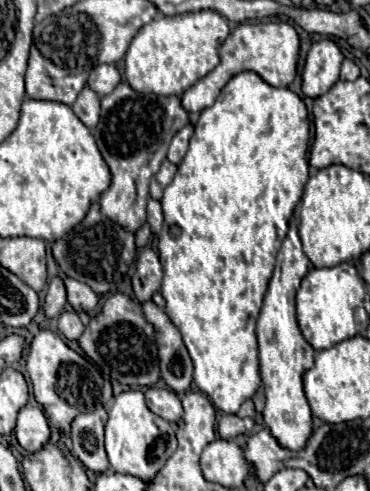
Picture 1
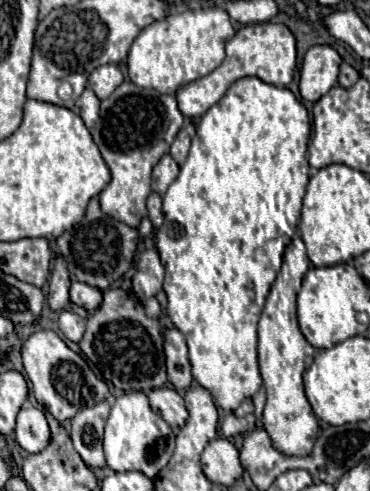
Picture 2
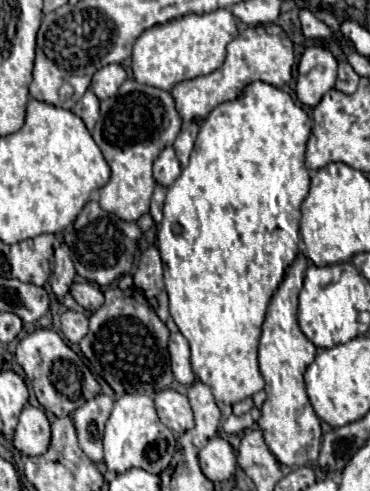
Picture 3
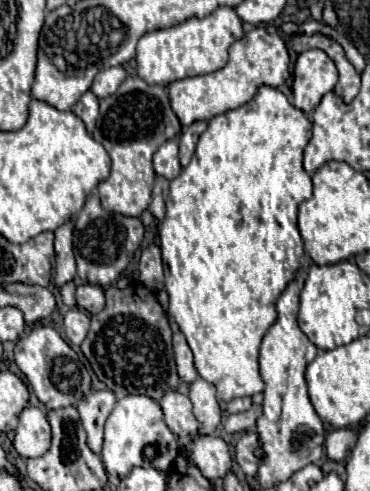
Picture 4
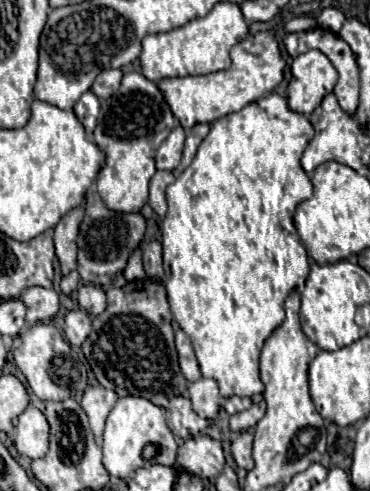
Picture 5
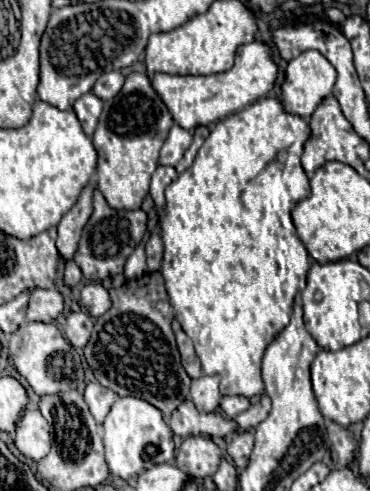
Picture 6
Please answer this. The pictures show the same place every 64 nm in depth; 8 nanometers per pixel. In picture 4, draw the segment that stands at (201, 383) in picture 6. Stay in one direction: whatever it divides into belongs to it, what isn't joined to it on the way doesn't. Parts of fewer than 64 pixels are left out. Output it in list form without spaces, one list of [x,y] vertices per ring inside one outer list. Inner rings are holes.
[[[196,380],[190,384],[190,400],[194,404],[194,416],[200,422],[198,434],[212,434],[220,424],[220,406],[216,400],[216,388],[206,380]]]

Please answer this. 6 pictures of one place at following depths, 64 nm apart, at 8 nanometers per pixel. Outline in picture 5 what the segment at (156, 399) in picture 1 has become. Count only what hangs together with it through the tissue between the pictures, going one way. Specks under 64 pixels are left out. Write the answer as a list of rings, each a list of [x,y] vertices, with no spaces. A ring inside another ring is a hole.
[[[184,396],[170,398],[168,406],[164,408],[164,414],[166,414],[168,428],[174,432],[174,436],[178,436],[182,440],[198,436],[210,426],[208,420],[202,420],[200,416],[196,416],[192,412],[190,398],[184,398]]]

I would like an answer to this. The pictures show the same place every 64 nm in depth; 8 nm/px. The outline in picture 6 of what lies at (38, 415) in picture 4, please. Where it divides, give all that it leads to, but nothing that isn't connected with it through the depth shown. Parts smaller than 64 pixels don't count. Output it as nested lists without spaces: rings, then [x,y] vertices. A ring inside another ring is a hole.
[[[30,402],[16,424],[14,444],[24,456],[38,462],[50,452],[50,442],[52,436],[50,436],[48,422],[40,414],[40,410]]]

